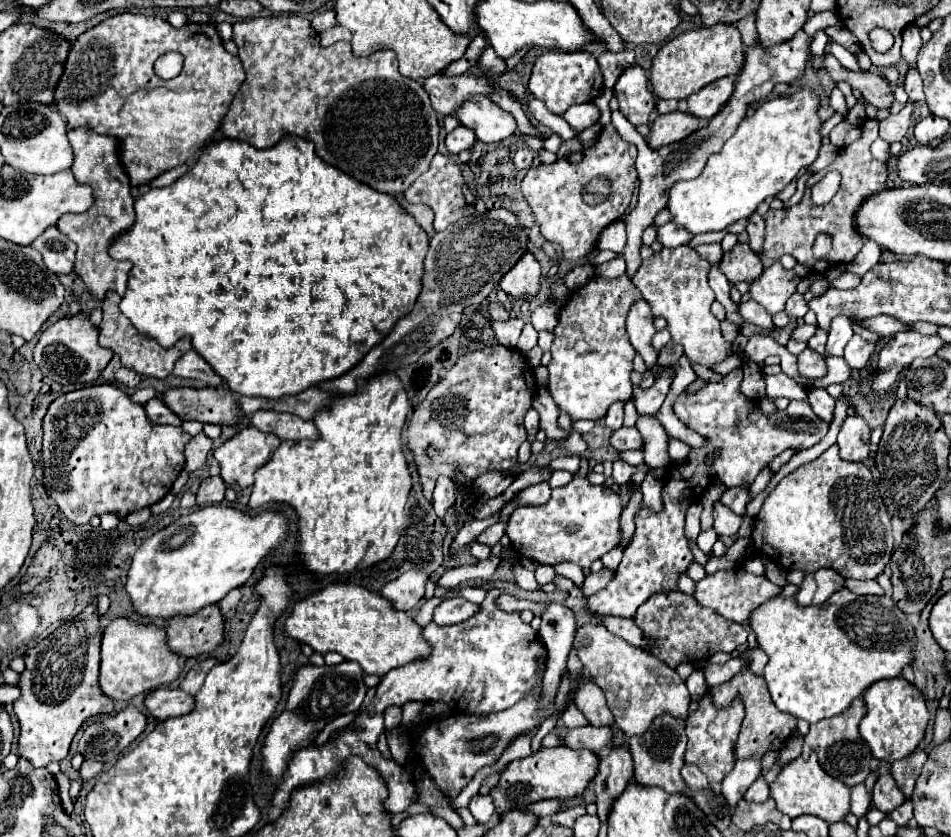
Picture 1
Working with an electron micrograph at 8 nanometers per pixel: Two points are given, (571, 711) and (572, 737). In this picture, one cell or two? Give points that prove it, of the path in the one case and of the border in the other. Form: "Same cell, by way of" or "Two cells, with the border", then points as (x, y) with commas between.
Two cells, with the border (560, 724), (563, 724), (565, 725), (565, 727), (568, 728), (579, 728), (587, 726), (589, 723)

